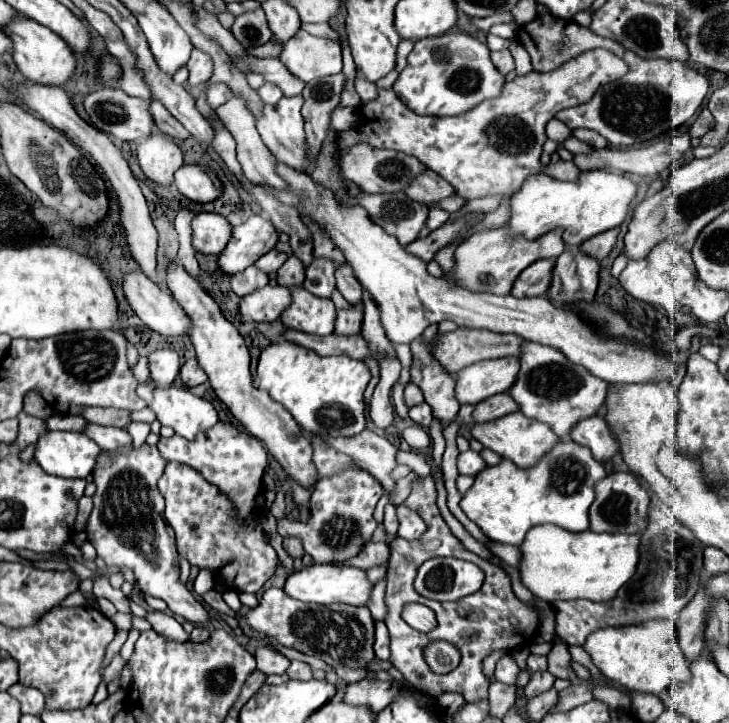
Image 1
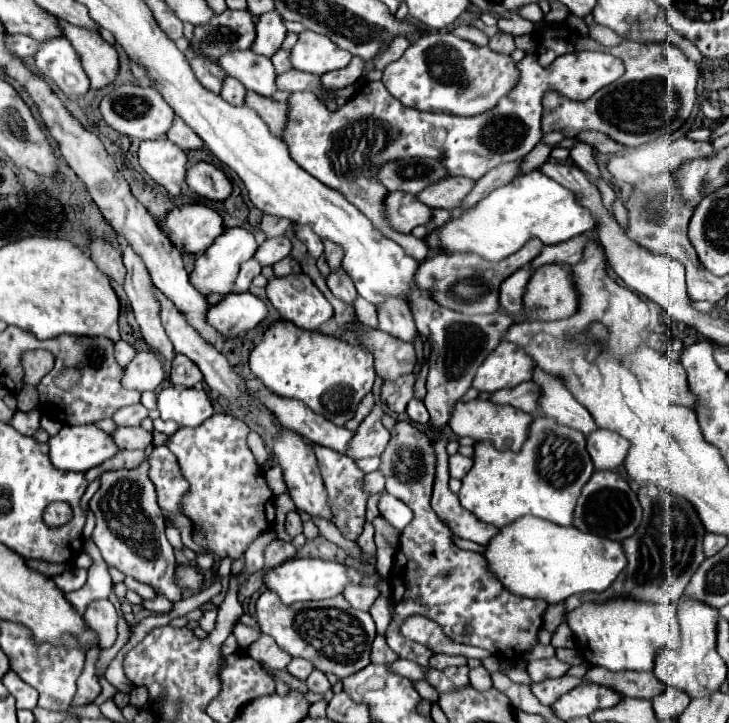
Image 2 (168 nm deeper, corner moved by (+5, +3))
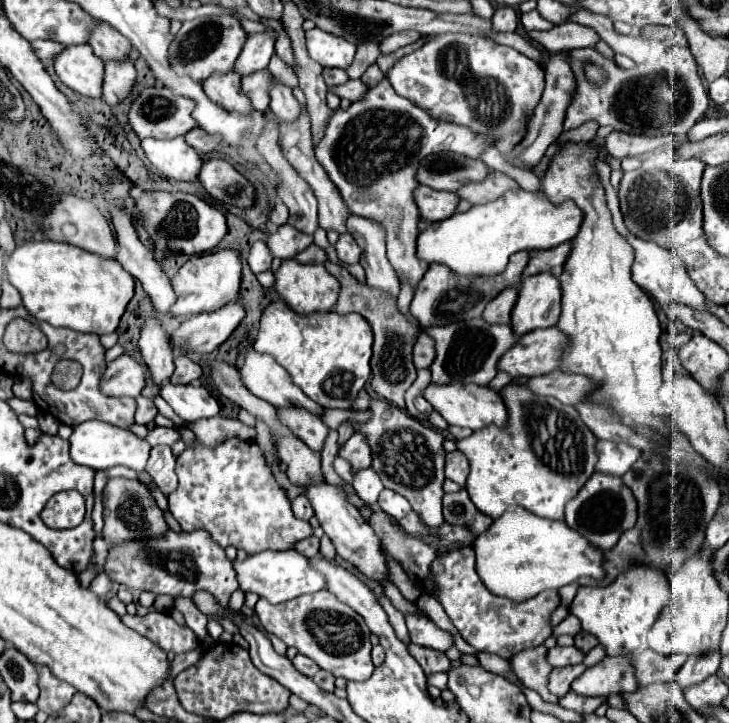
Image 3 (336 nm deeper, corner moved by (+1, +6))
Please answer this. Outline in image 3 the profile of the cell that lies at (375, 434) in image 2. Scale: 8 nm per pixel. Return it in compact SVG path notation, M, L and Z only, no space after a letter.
M352 435L346 441L346 445L338 451L338 455L352 465L352 475L358 473L360 469L370 467L370 463L372 463L372 457L370 457L370 449L366 445L366 439L360 437L360 435Z

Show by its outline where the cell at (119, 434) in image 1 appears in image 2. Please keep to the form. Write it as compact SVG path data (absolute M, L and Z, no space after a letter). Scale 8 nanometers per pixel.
M140 426L132 428L116 428L112 434L112 440L122 450L144 450L148 444L152 444L152 432L142 430Z

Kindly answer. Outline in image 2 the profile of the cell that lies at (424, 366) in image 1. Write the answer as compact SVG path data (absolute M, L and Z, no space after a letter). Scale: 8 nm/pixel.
M386 300L386 304L378 310L378 320L380 320L380 330L392 334L394 338L400 338L404 342L414 344L418 330L412 318L412 312L406 312L398 300Z

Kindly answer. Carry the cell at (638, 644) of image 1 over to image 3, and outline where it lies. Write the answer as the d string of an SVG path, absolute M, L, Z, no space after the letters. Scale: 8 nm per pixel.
M632 563L628 571L618 575L610 585L606 587L578 587L578 593L570 605L572 615L576 615L582 621L582 629L592 633L600 645L606 647L608 655L636 655L646 649L646 633L654 625L658 613L668 605L670 601L670 583L668 577L650 565Z

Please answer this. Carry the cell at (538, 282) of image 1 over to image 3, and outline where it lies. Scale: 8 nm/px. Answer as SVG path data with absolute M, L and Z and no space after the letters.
M510 287L510 289L504 289L494 301L490 301L482 313L482 319L490 325L506 325L510 323L510 313L512 313L512 307L514 307L514 301L518 297L518 287Z

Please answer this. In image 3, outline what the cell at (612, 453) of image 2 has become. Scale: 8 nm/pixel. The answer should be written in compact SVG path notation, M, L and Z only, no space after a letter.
M598 441L596 451L598 451L596 471L614 477L622 477L640 457L640 449L614 441Z

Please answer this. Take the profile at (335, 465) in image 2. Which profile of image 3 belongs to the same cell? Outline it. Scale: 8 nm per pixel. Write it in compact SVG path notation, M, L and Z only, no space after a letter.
M278 407L276 411L282 425L286 425L296 437L302 437L302 441L310 449L322 451L328 427L318 417L314 417L310 411L302 407Z

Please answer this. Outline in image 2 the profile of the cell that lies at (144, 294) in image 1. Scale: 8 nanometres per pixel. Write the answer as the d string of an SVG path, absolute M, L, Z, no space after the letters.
M94 240L90 244L90 256L96 262L96 266L110 278L116 280L118 284L124 284L126 278L126 268L122 264L122 252L112 248L104 240Z

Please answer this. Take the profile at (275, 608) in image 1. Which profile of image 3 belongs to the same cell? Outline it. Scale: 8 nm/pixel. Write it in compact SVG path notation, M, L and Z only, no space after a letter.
M318 591L280 605L270 605L266 599L260 599L256 603L256 615L260 625L268 633L282 639L288 647L296 647L300 655L314 659L334 677L344 677L348 681L366 681L374 671L370 659L370 629L366 627L362 617L354 613L354 609L342 605L332 593Z

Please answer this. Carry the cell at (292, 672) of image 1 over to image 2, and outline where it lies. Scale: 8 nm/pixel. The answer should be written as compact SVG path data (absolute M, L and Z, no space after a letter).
M292 658L292 662L286 666L286 670L298 680L306 680L308 674L314 670L314 664L304 658Z

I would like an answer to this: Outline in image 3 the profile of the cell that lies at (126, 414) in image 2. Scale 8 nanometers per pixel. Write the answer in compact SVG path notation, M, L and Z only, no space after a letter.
M138 397L136 399L138 403L138 409L136 409L136 423L142 423L142 425L148 425L154 421L154 417L158 415L158 409L156 405L152 403L152 399L146 399L146 397Z

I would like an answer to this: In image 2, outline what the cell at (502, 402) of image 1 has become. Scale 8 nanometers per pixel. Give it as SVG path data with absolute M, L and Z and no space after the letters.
M522 382L516 388L508 390L496 390L490 400L494 404L510 404L518 410L524 410L528 414L534 414L538 410L538 388L534 388L534 382Z

